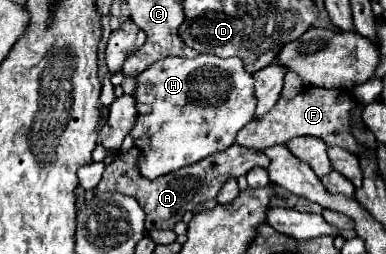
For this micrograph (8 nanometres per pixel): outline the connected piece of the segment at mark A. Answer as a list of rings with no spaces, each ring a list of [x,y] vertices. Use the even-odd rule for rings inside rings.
[[[232,146],[226,152],[218,152],[216,156],[208,156],[200,162],[196,162],[194,166],[184,166],[178,172],[170,172],[162,178],[156,180],[146,180],[142,176],[138,176],[138,150],[132,148],[126,154],[116,154],[114,162],[110,166],[106,166],[104,170],[104,178],[100,180],[100,184],[96,186],[94,194],[102,194],[102,192],[122,192],[128,196],[134,196],[142,210],[146,212],[146,230],[172,230],[174,224],[178,220],[182,220],[184,212],[192,212],[196,204],[206,202],[216,198],[220,186],[230,180],[230,178],[240,178],[244,174],[248,174],[252,168],[262,166],[268,168],[268,158],[262,152],[250,152],[242,146]]]

